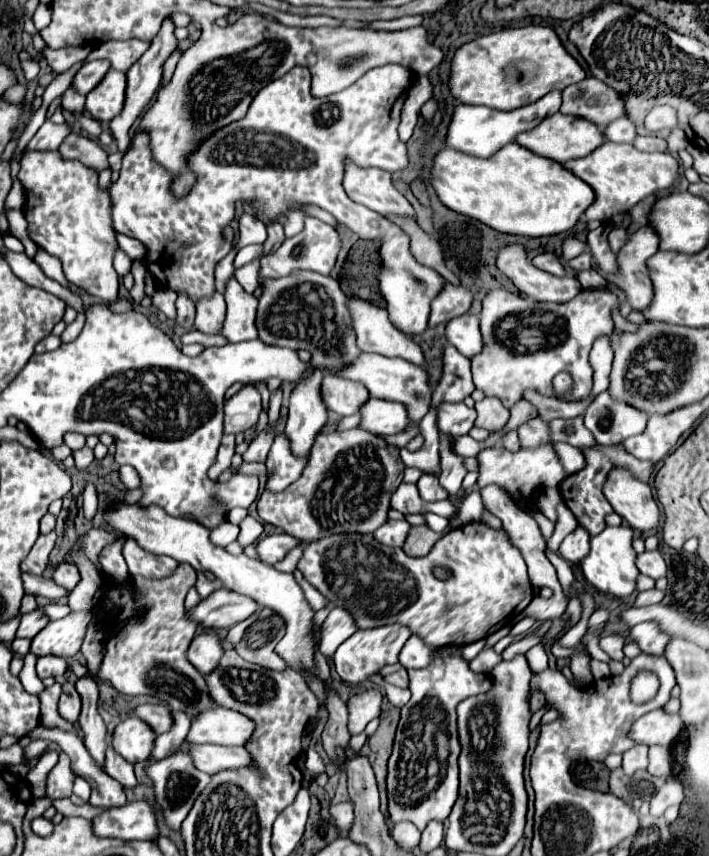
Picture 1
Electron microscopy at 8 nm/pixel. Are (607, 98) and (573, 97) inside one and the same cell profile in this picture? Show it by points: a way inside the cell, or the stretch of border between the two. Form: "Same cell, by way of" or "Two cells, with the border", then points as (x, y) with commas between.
Same cell, by way of (590, 101)

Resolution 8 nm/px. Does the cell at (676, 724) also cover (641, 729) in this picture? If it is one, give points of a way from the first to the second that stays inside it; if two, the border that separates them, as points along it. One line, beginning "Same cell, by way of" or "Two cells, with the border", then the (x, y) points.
Same cell, by way of (659, 730)

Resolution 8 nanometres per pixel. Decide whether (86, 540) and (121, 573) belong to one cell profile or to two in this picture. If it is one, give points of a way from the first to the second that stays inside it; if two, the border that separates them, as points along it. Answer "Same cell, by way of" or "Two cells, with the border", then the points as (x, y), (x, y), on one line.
Two cells, with the border (105, 576), (105, 572), (103, 572), (103, 567), (101, 564), (102, 551), (108, 545), (114, 544), (119, 539), (120, 535)

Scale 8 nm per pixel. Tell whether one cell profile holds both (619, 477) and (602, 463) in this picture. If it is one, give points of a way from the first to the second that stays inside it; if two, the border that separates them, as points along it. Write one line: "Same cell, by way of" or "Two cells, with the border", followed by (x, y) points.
Two cells, with the border (613, 512), (612, 506), (604, 497), (603, 486), (609, 477), (610, 471), (615, 466), (625, 466), (640, 481), (648, 484)

